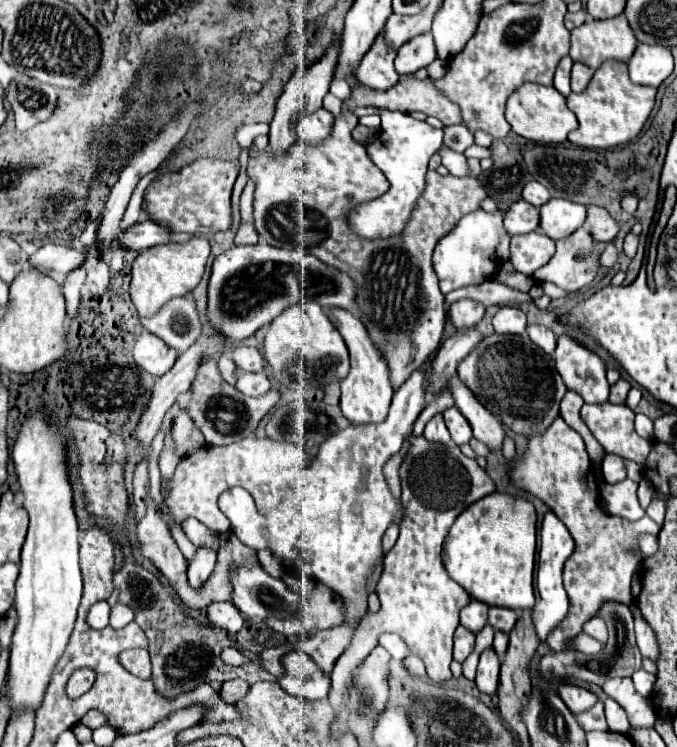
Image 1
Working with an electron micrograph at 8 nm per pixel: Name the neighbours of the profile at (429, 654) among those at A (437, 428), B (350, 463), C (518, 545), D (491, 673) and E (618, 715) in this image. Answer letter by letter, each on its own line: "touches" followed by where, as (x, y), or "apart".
A: touches (435, 442)
B: touches (404, 510)
C: touches (444, 540)
D: apart
E: apart

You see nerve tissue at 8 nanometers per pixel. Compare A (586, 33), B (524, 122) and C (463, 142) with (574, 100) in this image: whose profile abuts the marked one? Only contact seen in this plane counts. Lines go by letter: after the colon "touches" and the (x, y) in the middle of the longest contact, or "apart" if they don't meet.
A: touches (610, 59)
B: touches (574, 115)
C: apart

